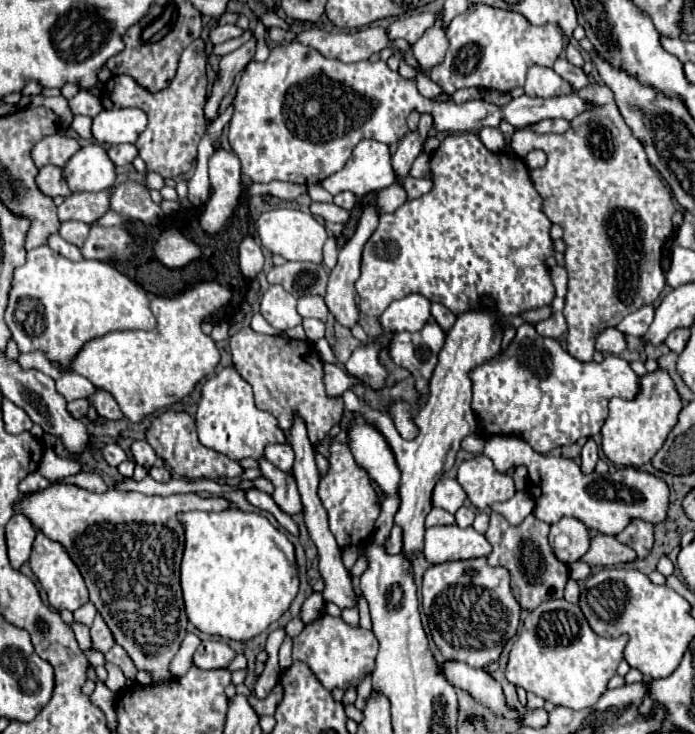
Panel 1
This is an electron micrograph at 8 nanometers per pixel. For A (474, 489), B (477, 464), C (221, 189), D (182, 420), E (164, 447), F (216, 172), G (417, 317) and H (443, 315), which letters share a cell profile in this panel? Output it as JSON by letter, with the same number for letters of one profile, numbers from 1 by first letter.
{"A":1,"B":1,"C":2,"D":3,"E":3,"F":2,"G":4,"H":5}

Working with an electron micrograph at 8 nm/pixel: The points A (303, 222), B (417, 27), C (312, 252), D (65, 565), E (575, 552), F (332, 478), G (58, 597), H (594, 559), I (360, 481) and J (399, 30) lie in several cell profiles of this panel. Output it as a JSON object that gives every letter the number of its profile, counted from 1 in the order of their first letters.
{"A":1,"B":2,"C":1,"D":3,"E":4,"F":5,"G":3,"H":6,"I":5,"J":2}

